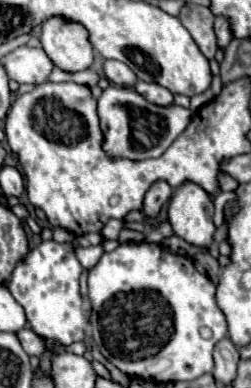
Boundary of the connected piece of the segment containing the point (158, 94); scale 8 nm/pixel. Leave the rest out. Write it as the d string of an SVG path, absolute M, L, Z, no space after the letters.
M141 80L141 82L137 82L135 90L139 94L143 94L143 98L147 98L149 102L155 102L157 106L171 106L173 104L173 94L159 84L149 84L149 82Z

